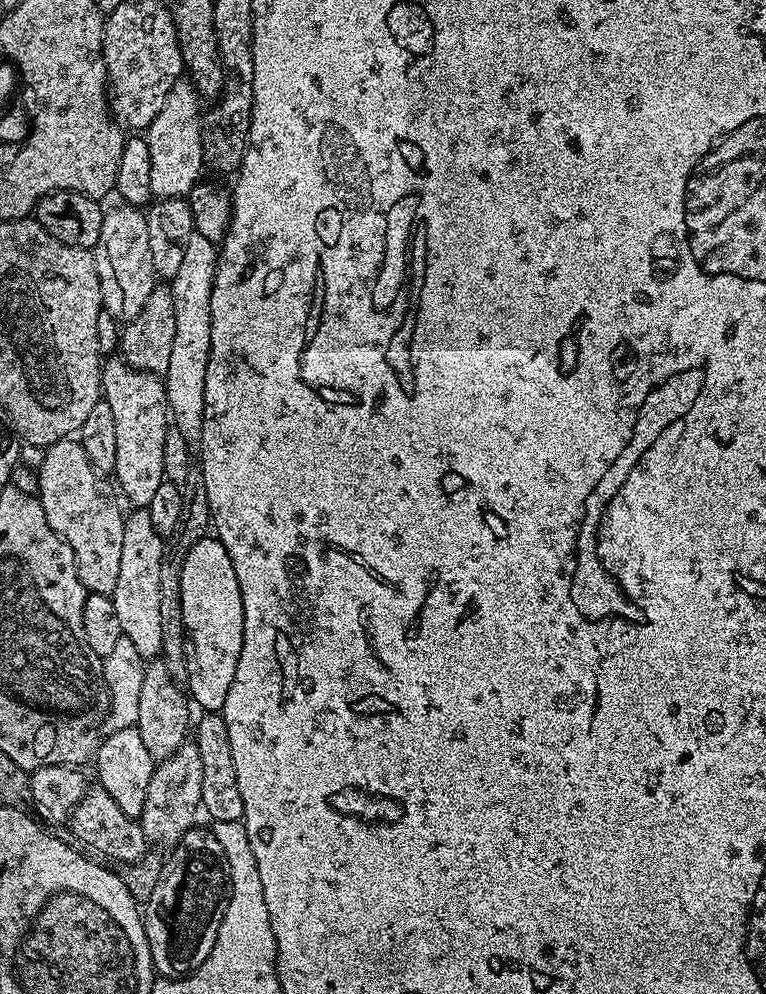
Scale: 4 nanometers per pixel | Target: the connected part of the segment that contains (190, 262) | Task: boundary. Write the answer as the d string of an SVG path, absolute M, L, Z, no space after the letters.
M196 231L190 234L190 243L186 246L186 255L182 258L182 263L178 266L178 274L174 274L170 278L170 287L172 290L172 297L174 298L174 351L170 354L170 362L168 363L168 371L163 377L164 389L166 390L166 398L168 399L168 411L170 413L170 420L178 430L182 432L182 437L190 446L199 445L202 438L202 418L204 417L204 407L206 406L206 366L210 362L210 294L214 286L214 274L216 273L216 261L218 259L218 248L210 242L210 238L202 238L202 234Z

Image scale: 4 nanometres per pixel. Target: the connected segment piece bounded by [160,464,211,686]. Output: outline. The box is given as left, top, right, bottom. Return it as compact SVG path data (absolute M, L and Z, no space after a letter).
M192 464L189 474L182 485L183 494L182 515L174 534L165 537L162 567L160 571L160 613L162 617L162 650L160 659L170 678L181 686L189 682L190 661L187 656L187 632L185 622L182 618L181 602L181 576L185 558L193 546L205 537L205 530L211 525L209 514L209 499L206 495L205 479L202 477L202 470L198 464Z

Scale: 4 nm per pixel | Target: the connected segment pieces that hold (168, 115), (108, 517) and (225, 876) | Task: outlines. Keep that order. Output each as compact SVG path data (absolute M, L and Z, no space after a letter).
M181 78L170 86L170 94L162 102L162 110L158 111L157 117L150 122L146 129L146 139L150 146L150 186L153 197L156 198L184 198L188 192L201 179L200 171L205 171L206 165L202 154L202 97L196 91L196 85L191 79Z
M65 438L50 444L43 449L40 460L40 492L38 499L46 514L46 522L59 536L64 537L74 554L74 562L78 570L78 578L88 592L112 593L118 585L118 572L121 569L122 536L125 513L120 512L116 500L107 496L100 489L102 477L90 466L90 458L86 458L86 450L80 445L79 439Z
M194 826L171 849L154 894L143 905L142 919L152 955L152 967L161 977L189 976L210 954L222 914L226 914L230 870L218 838L207 828Z

